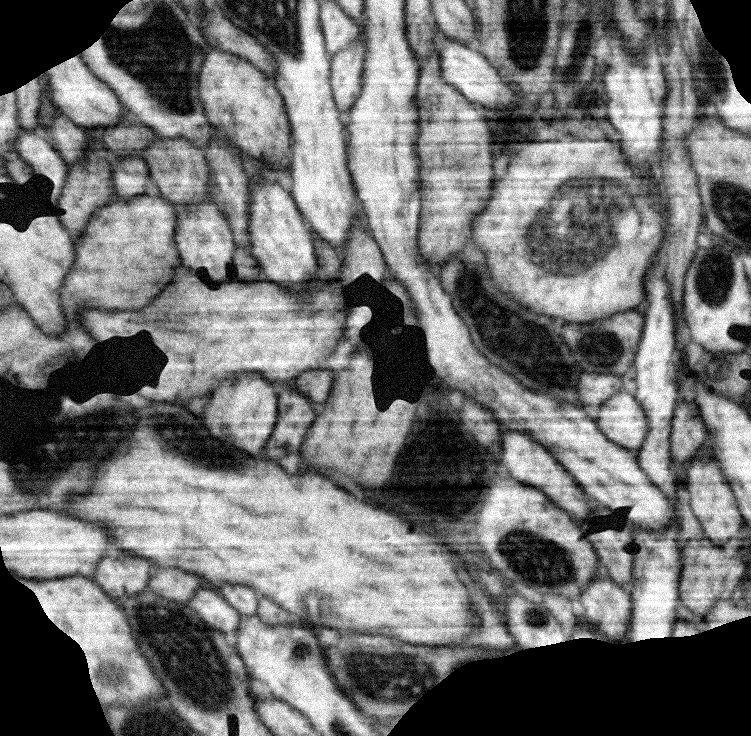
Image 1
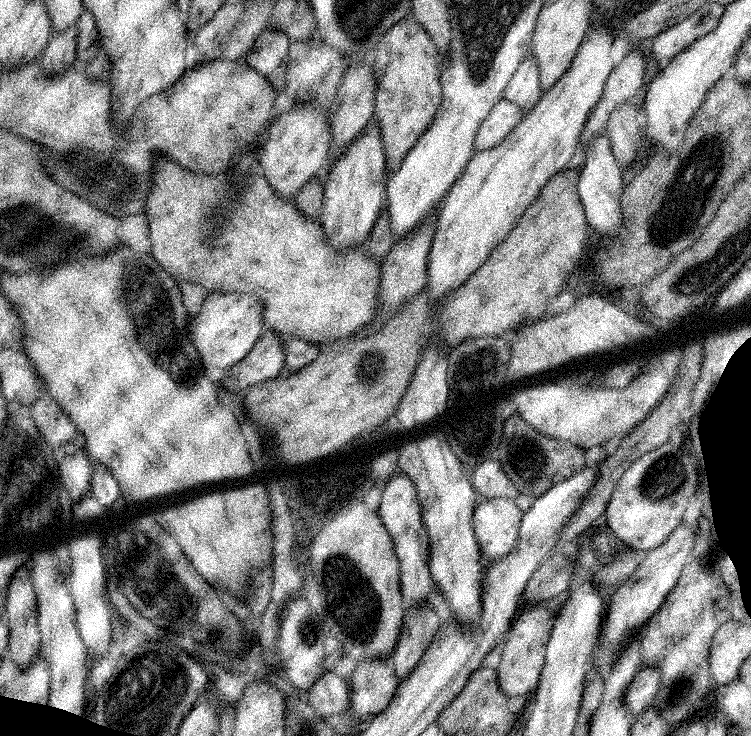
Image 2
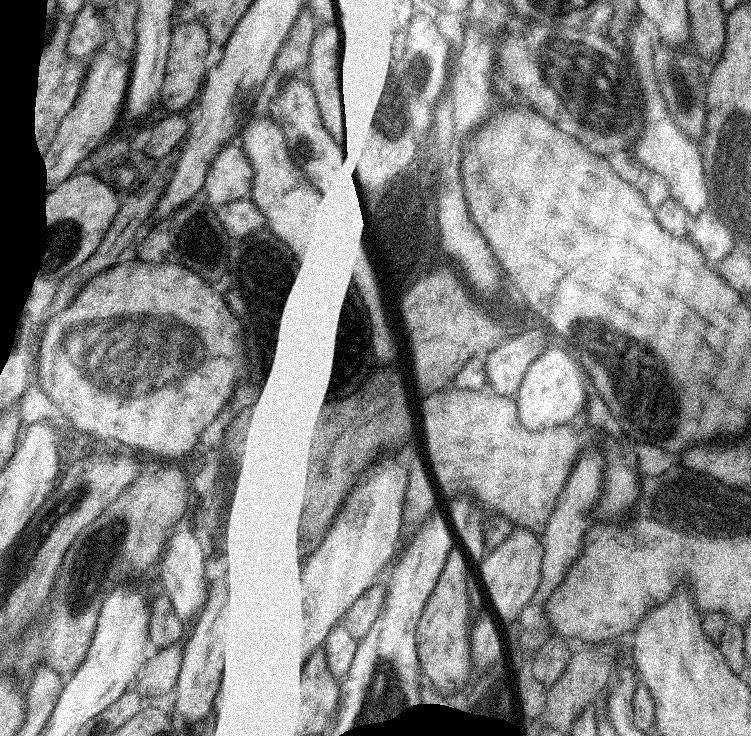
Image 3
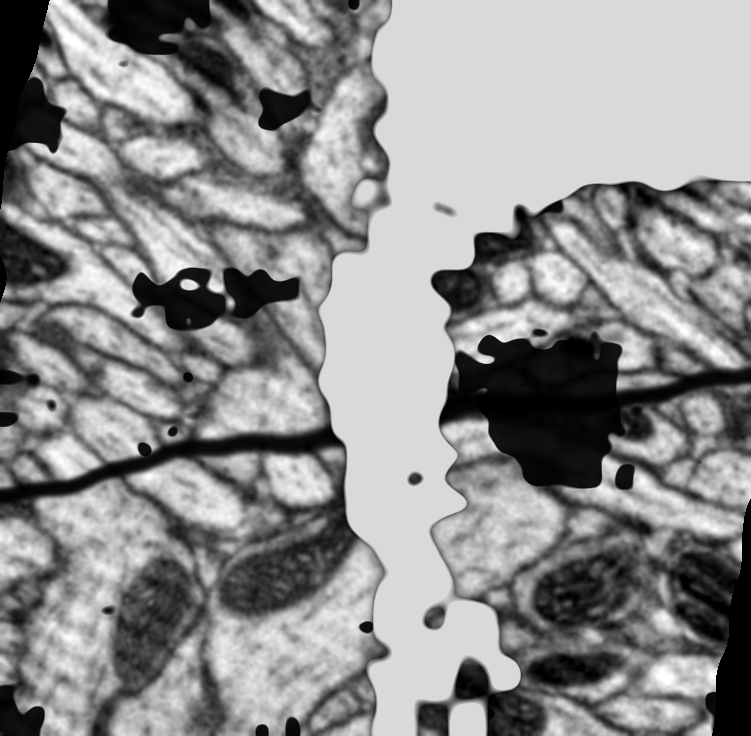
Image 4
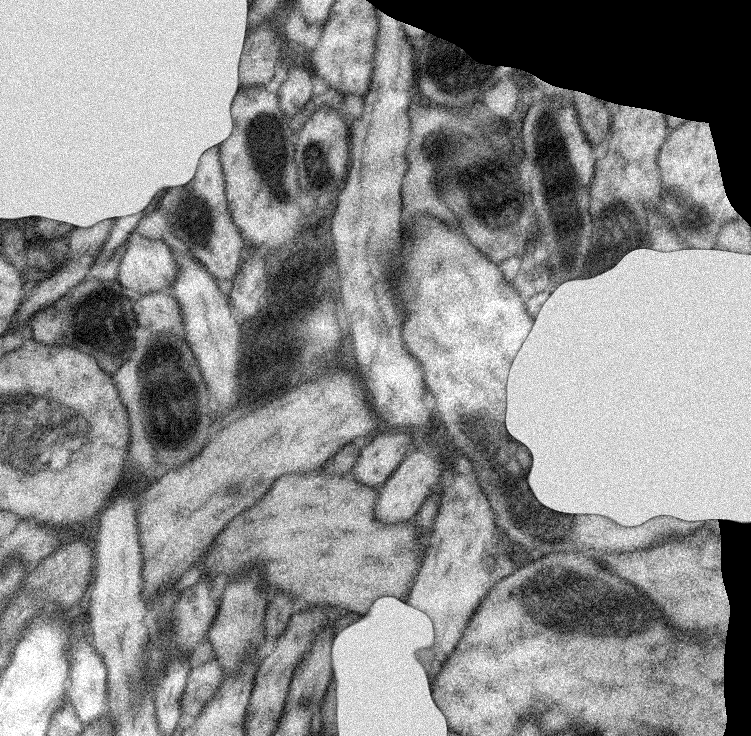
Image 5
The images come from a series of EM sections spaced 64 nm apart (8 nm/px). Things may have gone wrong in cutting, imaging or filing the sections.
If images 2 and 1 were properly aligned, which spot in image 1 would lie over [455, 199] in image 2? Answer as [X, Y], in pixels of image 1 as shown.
[355, 168]

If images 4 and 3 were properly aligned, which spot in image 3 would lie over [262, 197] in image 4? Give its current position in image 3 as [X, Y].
[212, 480]

